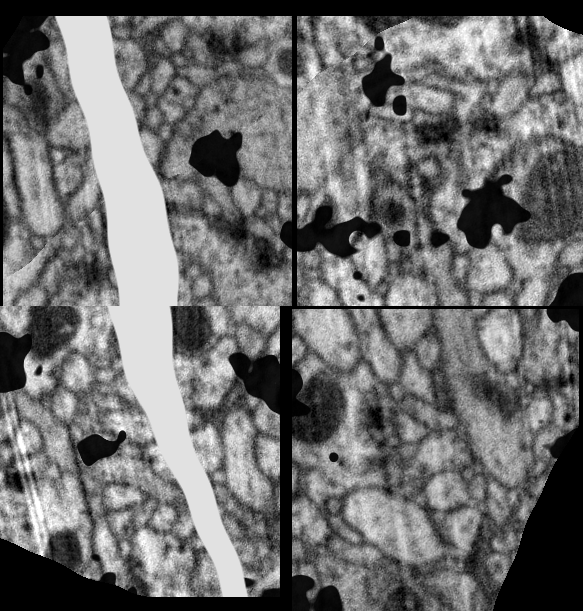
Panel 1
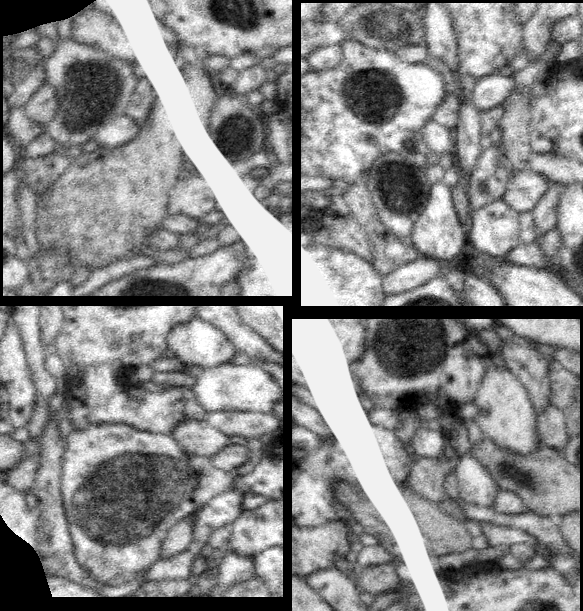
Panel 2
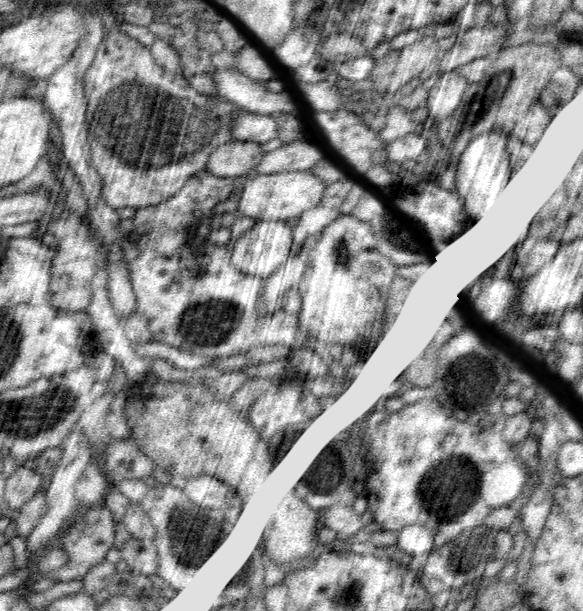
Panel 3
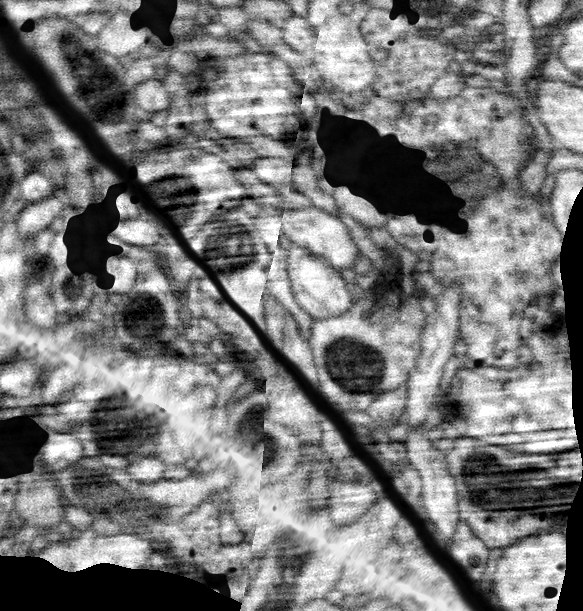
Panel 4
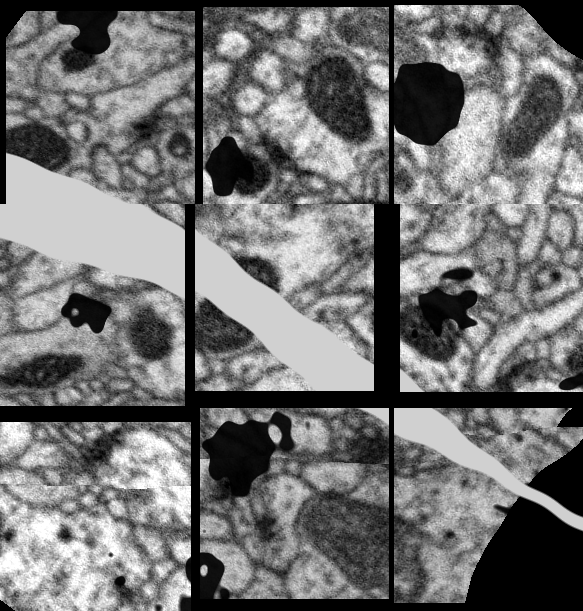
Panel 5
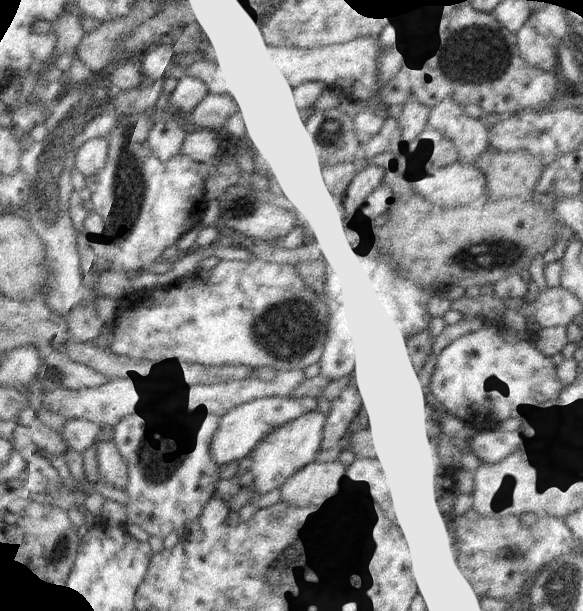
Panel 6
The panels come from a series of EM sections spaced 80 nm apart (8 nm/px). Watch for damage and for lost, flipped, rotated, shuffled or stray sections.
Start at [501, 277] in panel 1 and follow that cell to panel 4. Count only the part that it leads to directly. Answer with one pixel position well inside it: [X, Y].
[358, 202]

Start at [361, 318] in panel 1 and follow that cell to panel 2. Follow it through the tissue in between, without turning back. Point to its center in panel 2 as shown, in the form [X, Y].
[219, 310]

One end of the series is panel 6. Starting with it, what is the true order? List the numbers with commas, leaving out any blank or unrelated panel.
6, 5, 4, 3, 2, 1

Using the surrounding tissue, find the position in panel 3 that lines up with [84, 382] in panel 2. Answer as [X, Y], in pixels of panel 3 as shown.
[146, 245]

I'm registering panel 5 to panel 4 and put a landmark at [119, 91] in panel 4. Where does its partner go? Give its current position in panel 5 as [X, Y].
[47, 382]

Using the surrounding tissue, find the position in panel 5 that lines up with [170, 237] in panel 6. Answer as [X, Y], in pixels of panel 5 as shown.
[317, 168]

